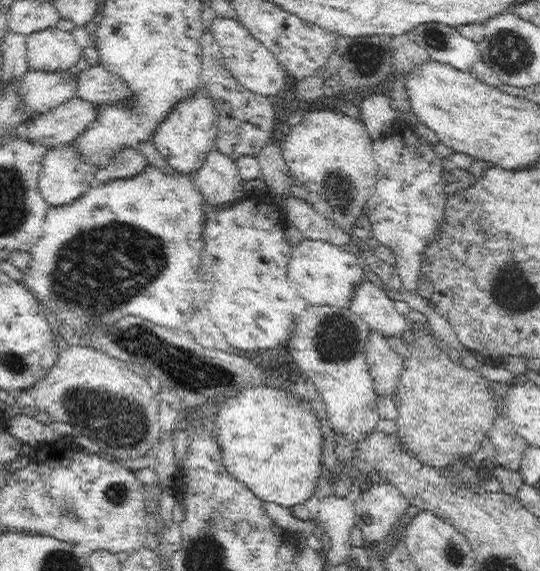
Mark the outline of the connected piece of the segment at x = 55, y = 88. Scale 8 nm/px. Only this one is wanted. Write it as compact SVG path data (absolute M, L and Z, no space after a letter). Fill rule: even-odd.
M83 65L65 70L39 70L29 67L20 90L28 114L32 111L46 113L77 97L82 67Z

